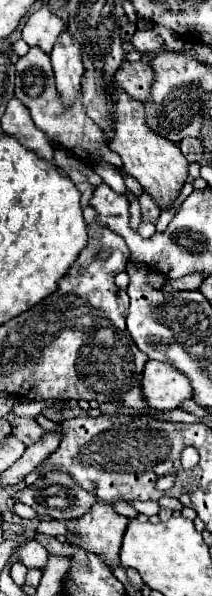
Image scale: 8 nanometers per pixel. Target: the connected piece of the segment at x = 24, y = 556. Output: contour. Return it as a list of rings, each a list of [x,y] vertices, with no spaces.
[[[28,540],[16,550],[16,560],[22,562],[28,570],[42,570],[48,562],[48,552],[36,540]]]

